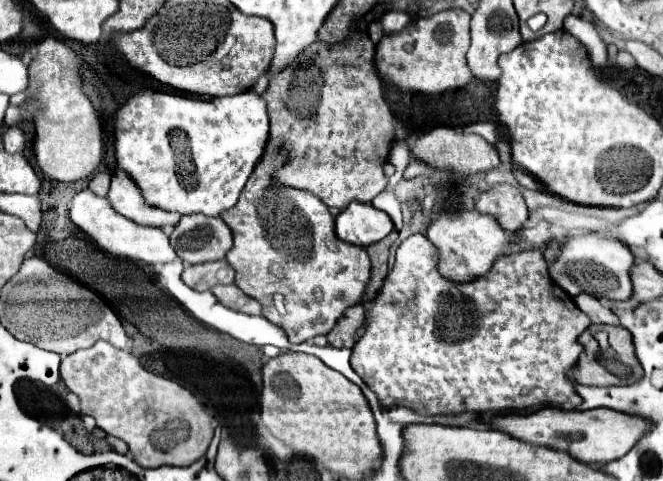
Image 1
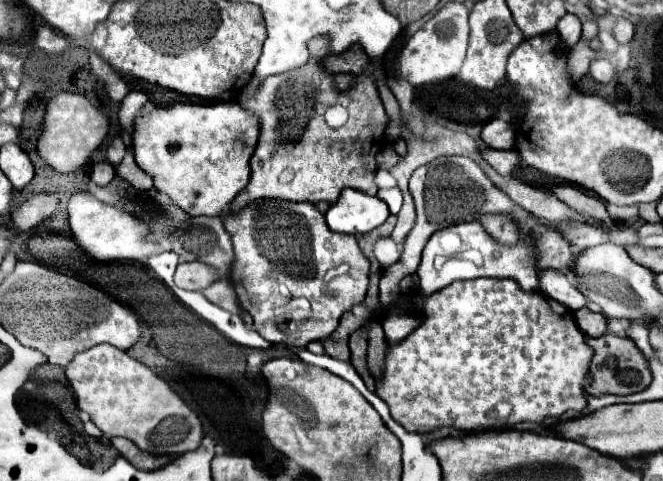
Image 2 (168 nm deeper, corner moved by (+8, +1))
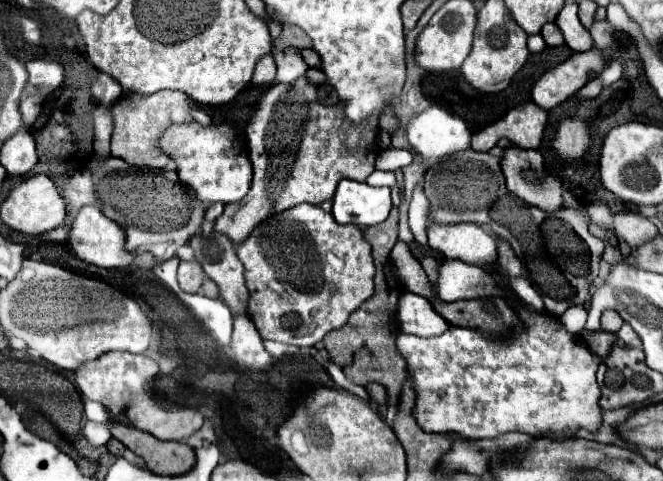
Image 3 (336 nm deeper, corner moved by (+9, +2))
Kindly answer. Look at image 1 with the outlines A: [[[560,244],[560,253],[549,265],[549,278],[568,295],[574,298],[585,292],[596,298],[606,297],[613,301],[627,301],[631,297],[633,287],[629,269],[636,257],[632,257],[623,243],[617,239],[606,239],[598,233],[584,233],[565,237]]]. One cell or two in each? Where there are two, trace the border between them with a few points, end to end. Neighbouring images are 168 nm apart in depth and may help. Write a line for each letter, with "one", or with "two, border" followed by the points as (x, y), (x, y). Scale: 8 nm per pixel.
A: one

